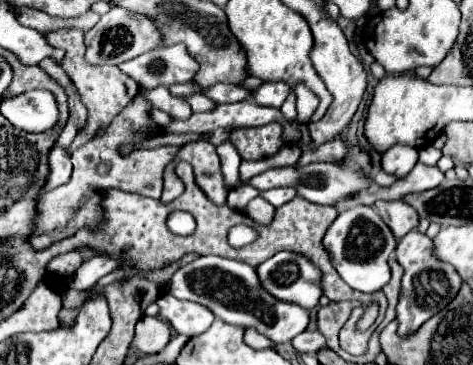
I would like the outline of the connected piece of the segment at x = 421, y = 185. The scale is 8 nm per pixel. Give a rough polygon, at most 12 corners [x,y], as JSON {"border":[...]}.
{"border":[[417,163],[391,187],[373,183],[357,203],[399,201],[405,195],[441,185],[437,167]]}

